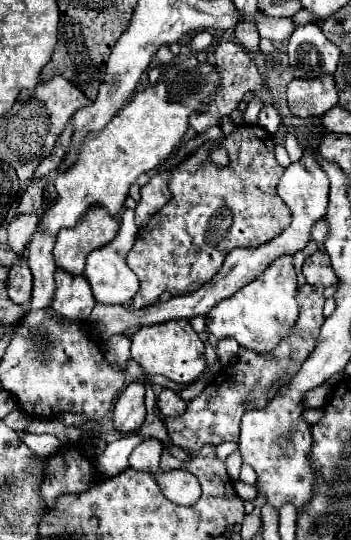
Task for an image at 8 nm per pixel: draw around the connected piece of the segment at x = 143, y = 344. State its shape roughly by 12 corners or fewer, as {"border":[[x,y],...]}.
{"border":[[188,319],[140,327],[132,359],[188,385],[206,369]]}

